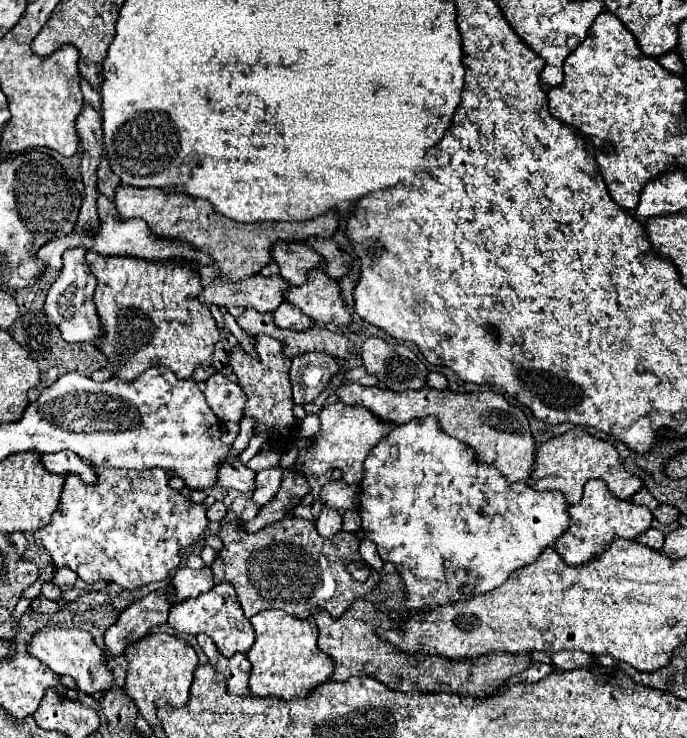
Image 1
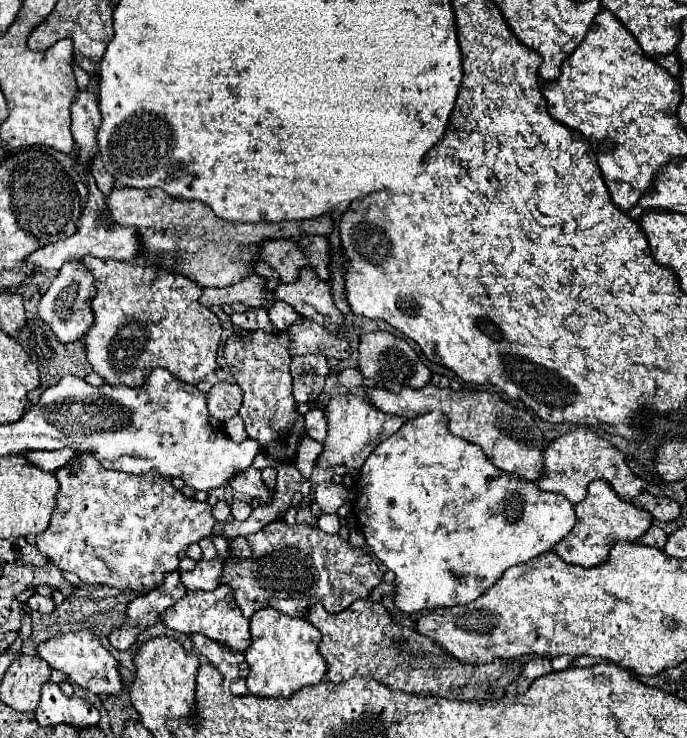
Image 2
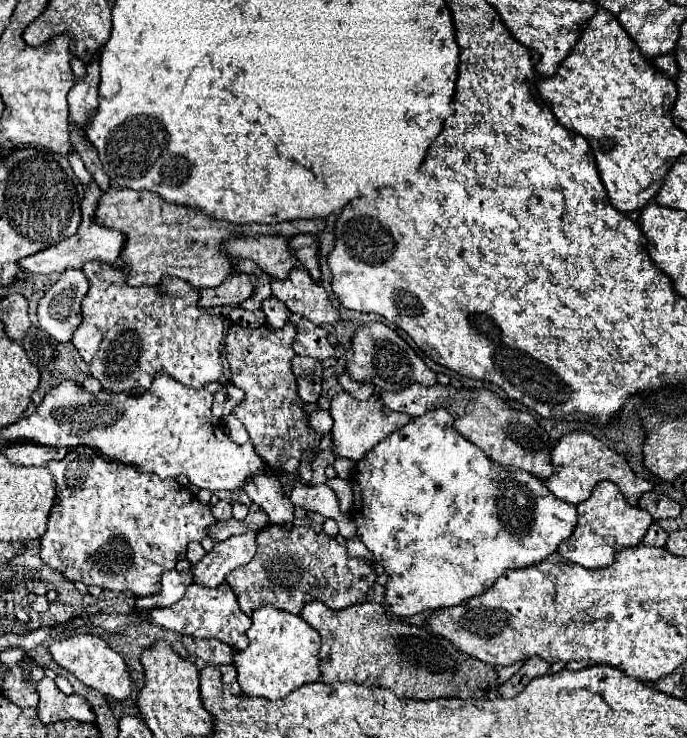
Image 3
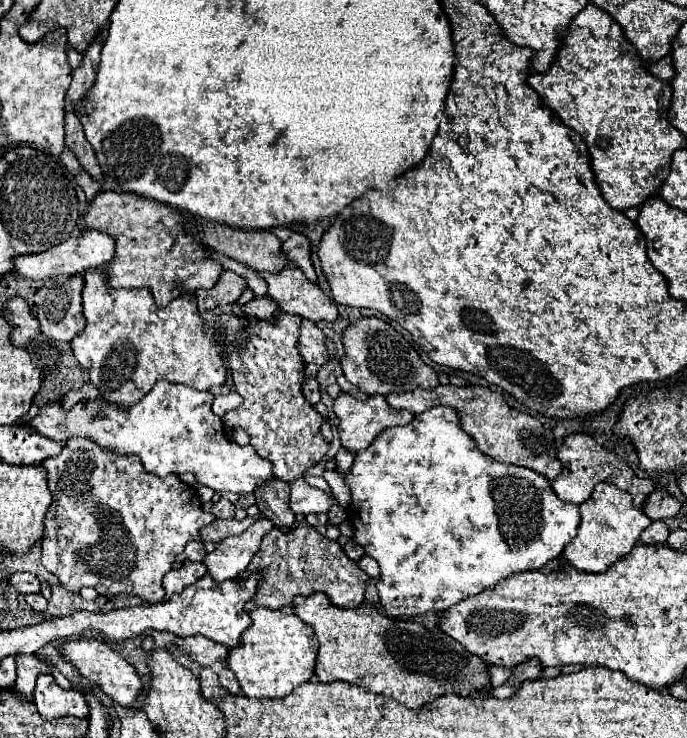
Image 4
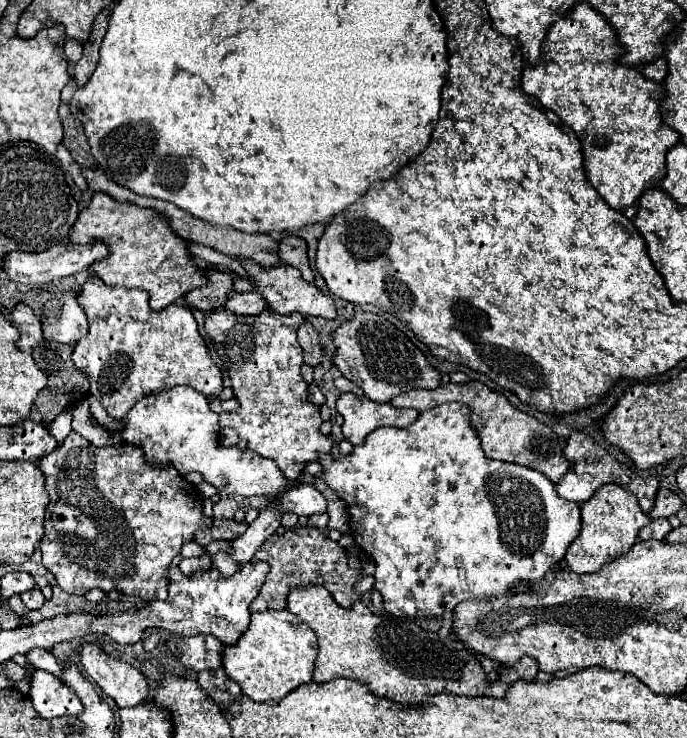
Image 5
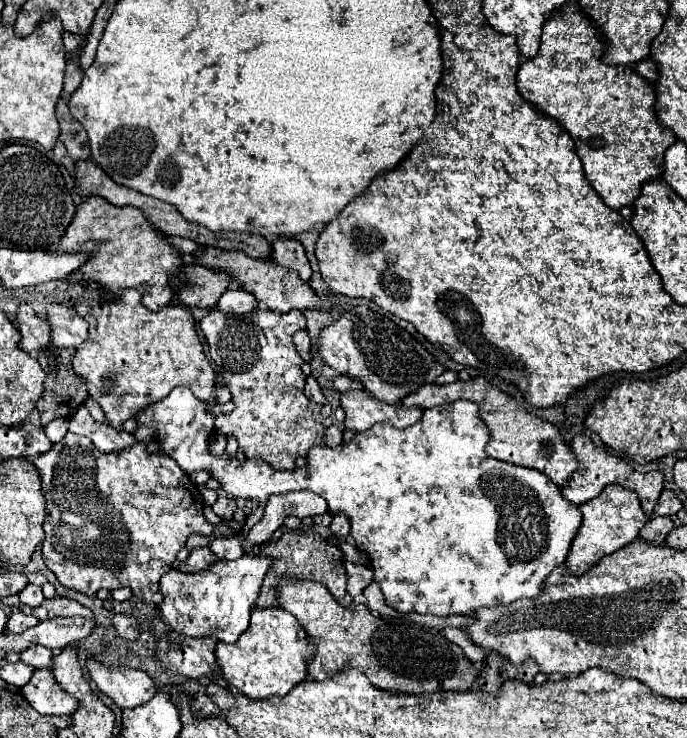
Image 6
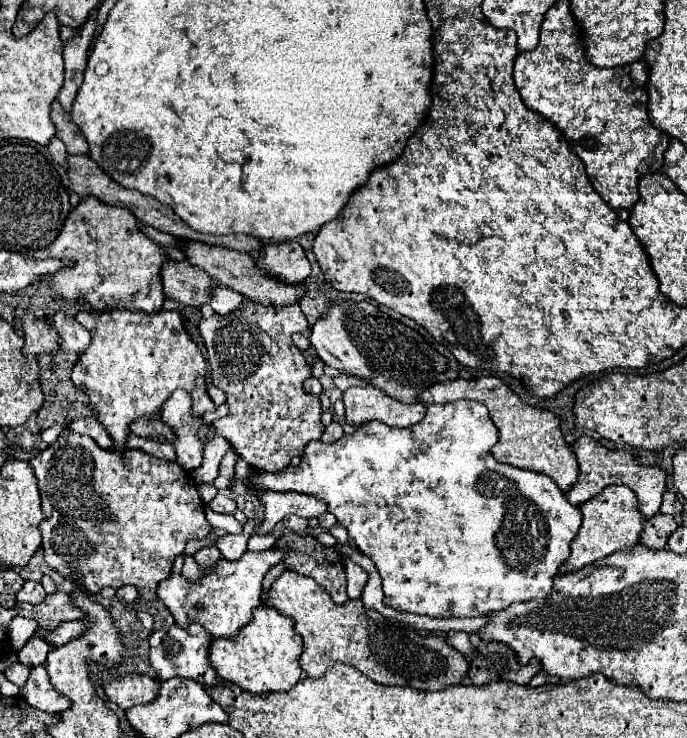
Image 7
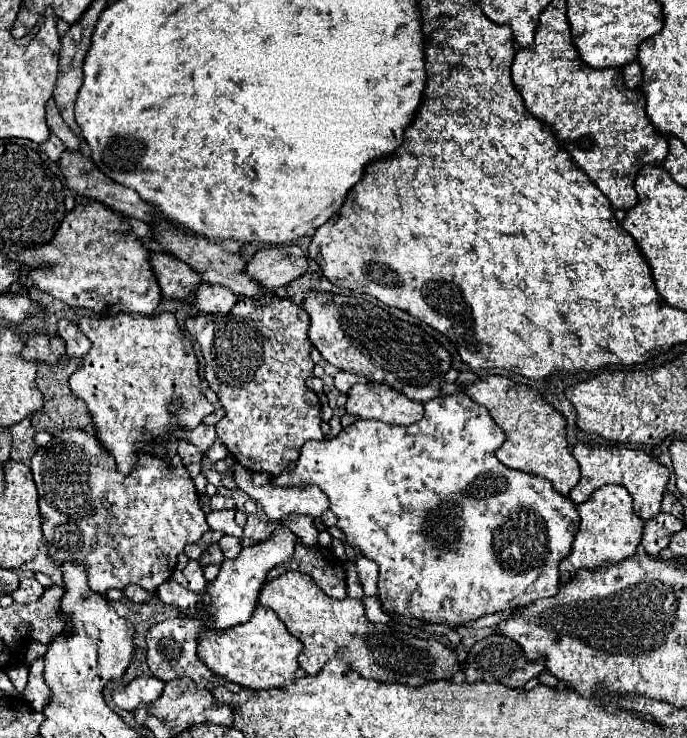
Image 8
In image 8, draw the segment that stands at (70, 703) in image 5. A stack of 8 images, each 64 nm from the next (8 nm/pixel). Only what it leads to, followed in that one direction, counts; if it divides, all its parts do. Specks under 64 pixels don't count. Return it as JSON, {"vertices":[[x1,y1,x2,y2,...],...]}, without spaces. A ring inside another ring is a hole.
{"vertices":[[42,658,34,660,30,664,30,678,24,693,28,697,24,697,30,706,34,706,36,712,42,712,48,704,50,704,50,688,44,684,44,662]]}

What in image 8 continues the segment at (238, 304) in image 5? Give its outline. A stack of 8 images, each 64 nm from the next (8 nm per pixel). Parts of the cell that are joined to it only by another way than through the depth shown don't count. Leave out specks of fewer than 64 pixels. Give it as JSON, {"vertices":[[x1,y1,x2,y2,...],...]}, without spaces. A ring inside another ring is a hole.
{"vertices":[[200,284,198,292,194,294,194,306,198,312,208,314,226,314,232,310,232,306,238,302,238,296,226,288]]}

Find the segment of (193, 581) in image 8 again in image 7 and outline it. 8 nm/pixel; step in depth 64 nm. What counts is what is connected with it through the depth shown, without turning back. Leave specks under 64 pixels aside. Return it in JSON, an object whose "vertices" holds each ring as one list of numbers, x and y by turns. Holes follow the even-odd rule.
{"vertices":[[184,554,184,566,182,566,182,576,186,576,188,580,198,580,204,572,198,568,198,564,194,562,192,556]]}

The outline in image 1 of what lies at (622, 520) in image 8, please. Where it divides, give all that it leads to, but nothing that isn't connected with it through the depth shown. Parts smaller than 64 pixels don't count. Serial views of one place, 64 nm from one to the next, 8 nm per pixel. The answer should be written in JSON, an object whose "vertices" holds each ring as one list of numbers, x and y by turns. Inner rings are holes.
{"vertices":[[588,480,584,486,582,500,568,508,570,514,570,526,564,534,560,534,554,542,554,550,560,554,560,558,566,564,586,564,592,560,598,552,608,546,612,538,626,538,634,540,638,534,646,532,652,524,652,514,646,510,646,506,636,506,632,502,618,500,610,494,608,486,602,480]]}

